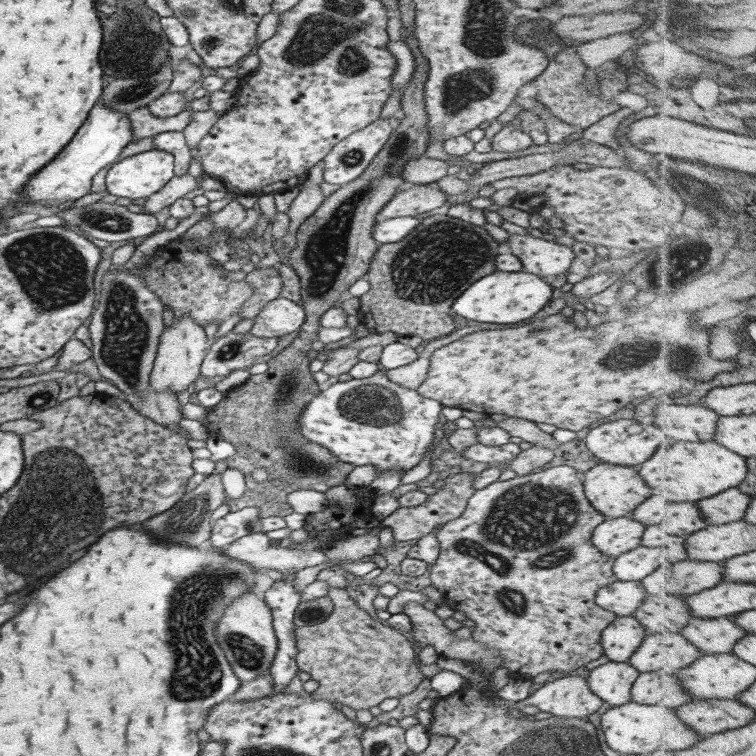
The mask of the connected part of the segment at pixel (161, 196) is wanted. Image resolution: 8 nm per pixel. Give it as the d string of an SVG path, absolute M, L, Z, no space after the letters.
M183 174L182 176L173 177L159 191L154 192L147 197L143 206L143 213L153 215L164 206L169 206L181 196L191 192L196 188L196 178Z

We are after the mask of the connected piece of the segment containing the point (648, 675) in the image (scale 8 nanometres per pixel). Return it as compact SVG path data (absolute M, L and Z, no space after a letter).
M644 672L639 673L631 684L630 700L644 705L657 705L661 698L671 698L671 686L679 684L676 674Z

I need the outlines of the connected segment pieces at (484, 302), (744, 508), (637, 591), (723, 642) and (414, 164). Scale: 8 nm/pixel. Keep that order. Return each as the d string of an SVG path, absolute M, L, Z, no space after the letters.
M493 271L476 280L463 294L459 294L452 302L451 308L469 322L485 322L487 324L515 324L533 317L550 301L552 289L539 275L519 272Z
M733 487L717 494L715 498L707 498L703 502L699 502L699 506L703 506L703 514L707 516L709 524L722 526L729 522L744 520L752 499L749 494L743 493L739 487Z
M616 580L599 589L594 596L595 604L615 616L633 615L645 598L646 592L640 582Z
M693 616L687 628L681 630L705 655L734 653L738 642L748 635L734 617L703 619Z
M419 156L415 160L405 162L402 178L413 185L435 184L436 181L446 176L447 167L452 162Z

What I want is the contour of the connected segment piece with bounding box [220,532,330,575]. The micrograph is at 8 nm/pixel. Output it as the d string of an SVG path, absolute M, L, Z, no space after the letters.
M263 532L248 534L220 548L220 552L233 561L258 570L276 570L281 575L295 574L302 568L317 566L330 559L323 551L294 552L282 543L270 542Z

